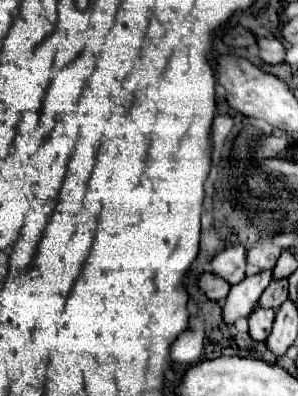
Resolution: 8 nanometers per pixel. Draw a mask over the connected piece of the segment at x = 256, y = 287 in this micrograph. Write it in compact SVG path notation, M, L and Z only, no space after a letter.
M266 269L248 275L246 279L242 279L242 283L234 285L222 307L226 323L234 323L238 317L248 317L258 305L258 299L270 281L272 281L272 269Z

